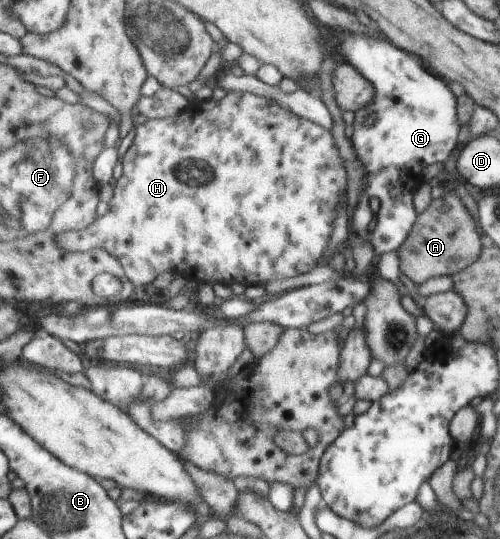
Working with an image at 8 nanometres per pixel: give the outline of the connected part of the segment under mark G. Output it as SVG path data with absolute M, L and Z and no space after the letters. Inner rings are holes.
M342 34L330 38L330 48L336 50L336 56L341 62L356 67L376 90L370 105L353 112L354 130L349 139L356 158L366 170L366 182L356 208L352 210L350 228L358 238L372 245L370 248L373 254L382 256L396 250L404 242L410 226L414 224L414 218L417 218L410 196L424 182L424 167L444 162L456 144L456 102L448 86L436 76L428 74L420 66L420 60L416 64L414 56L408 56L405 51L394 48L382 38ZM369 115L374 117L374 122L365 126L364 120ZM370 198L378 198L379 202L372 232L368 232L372 218L368 208Z

